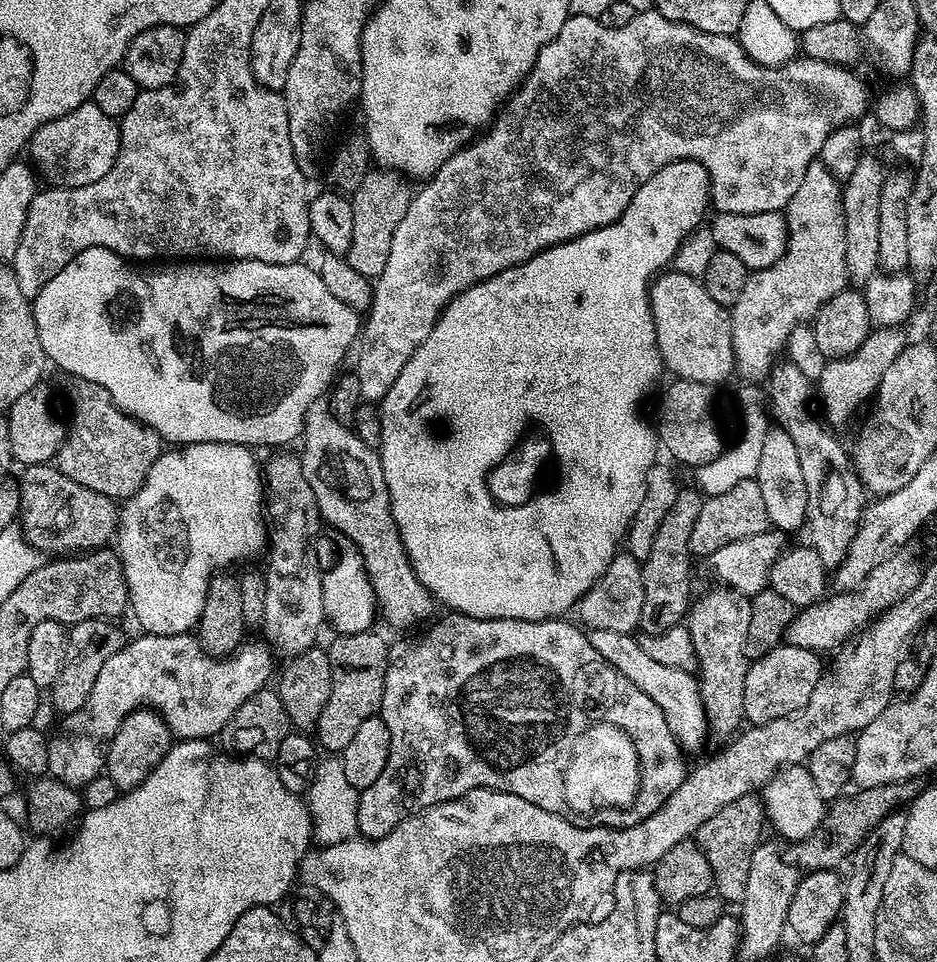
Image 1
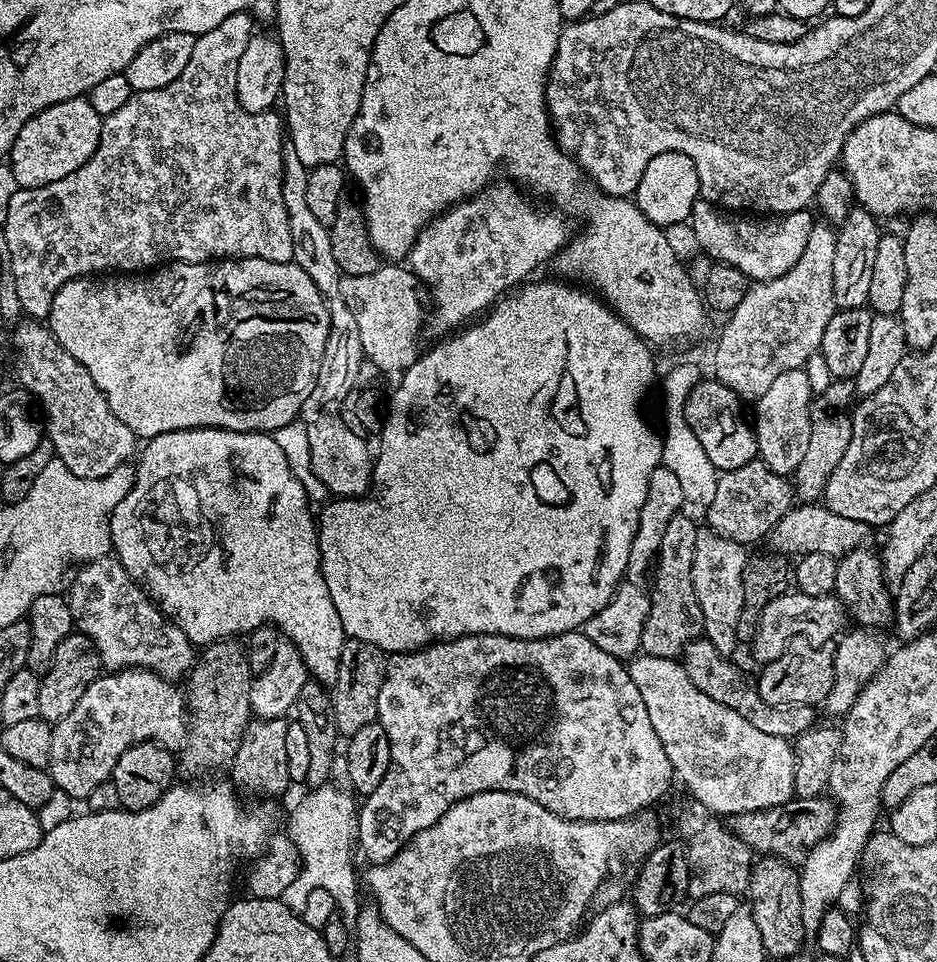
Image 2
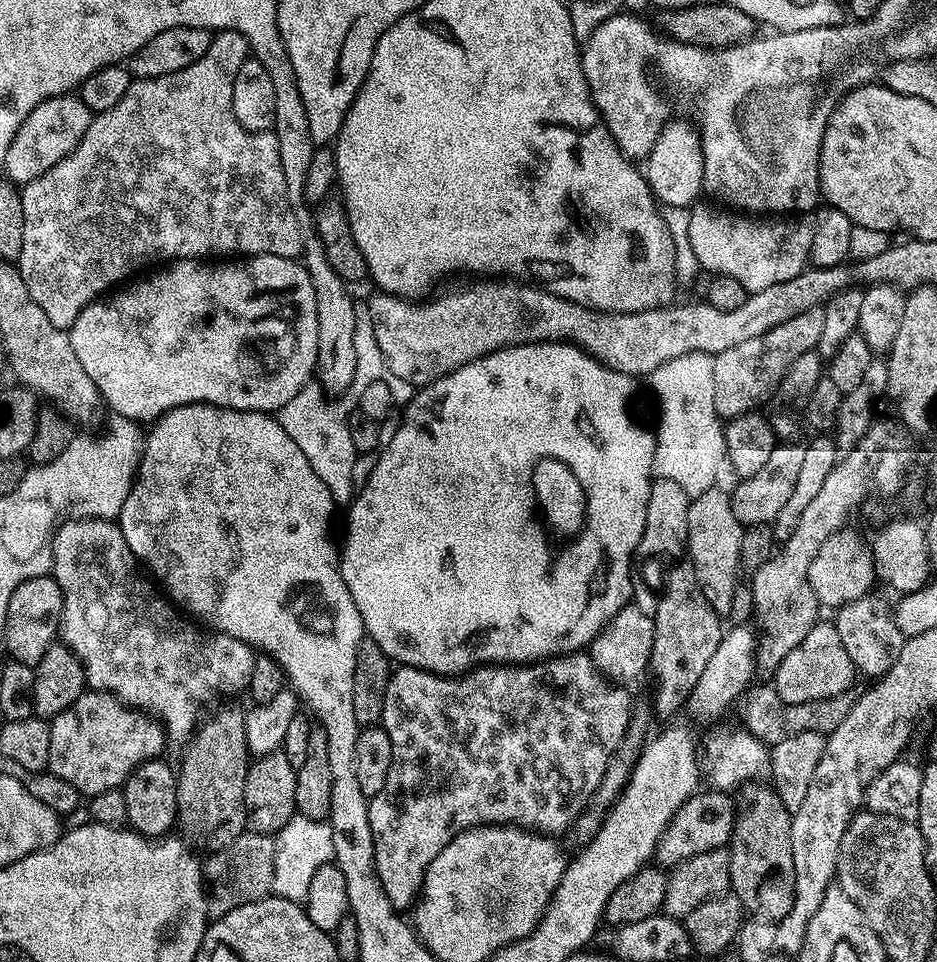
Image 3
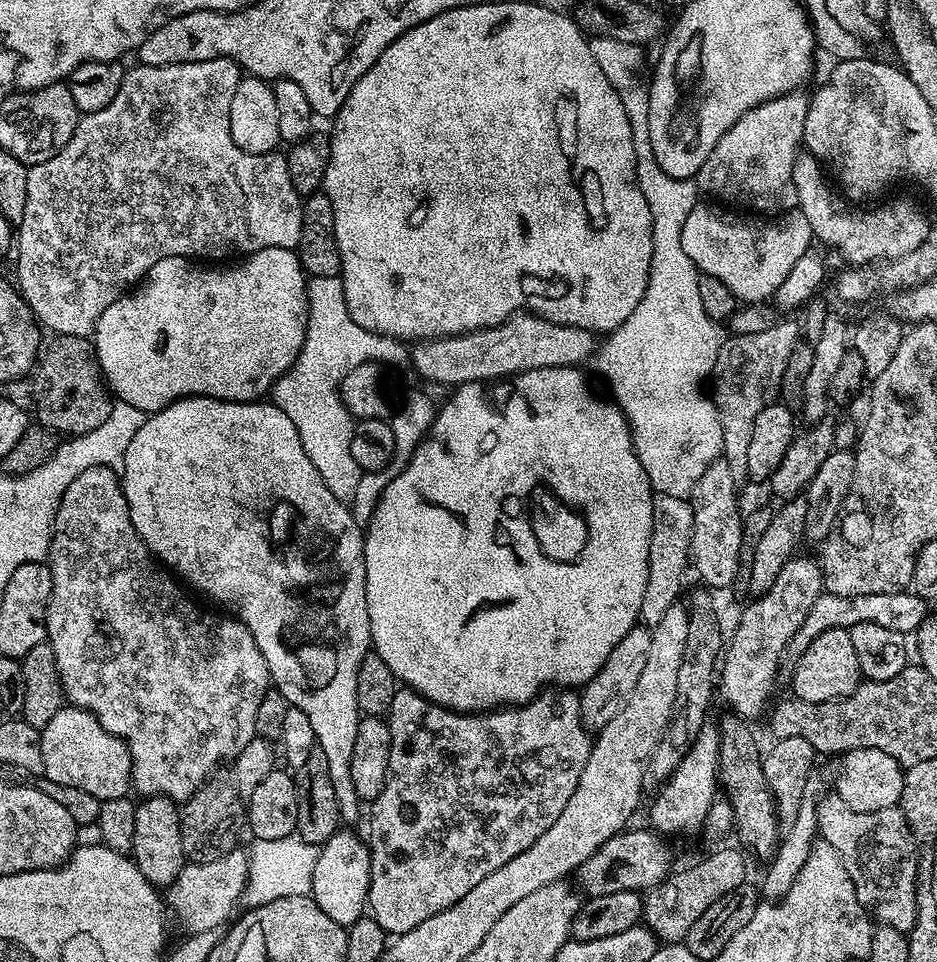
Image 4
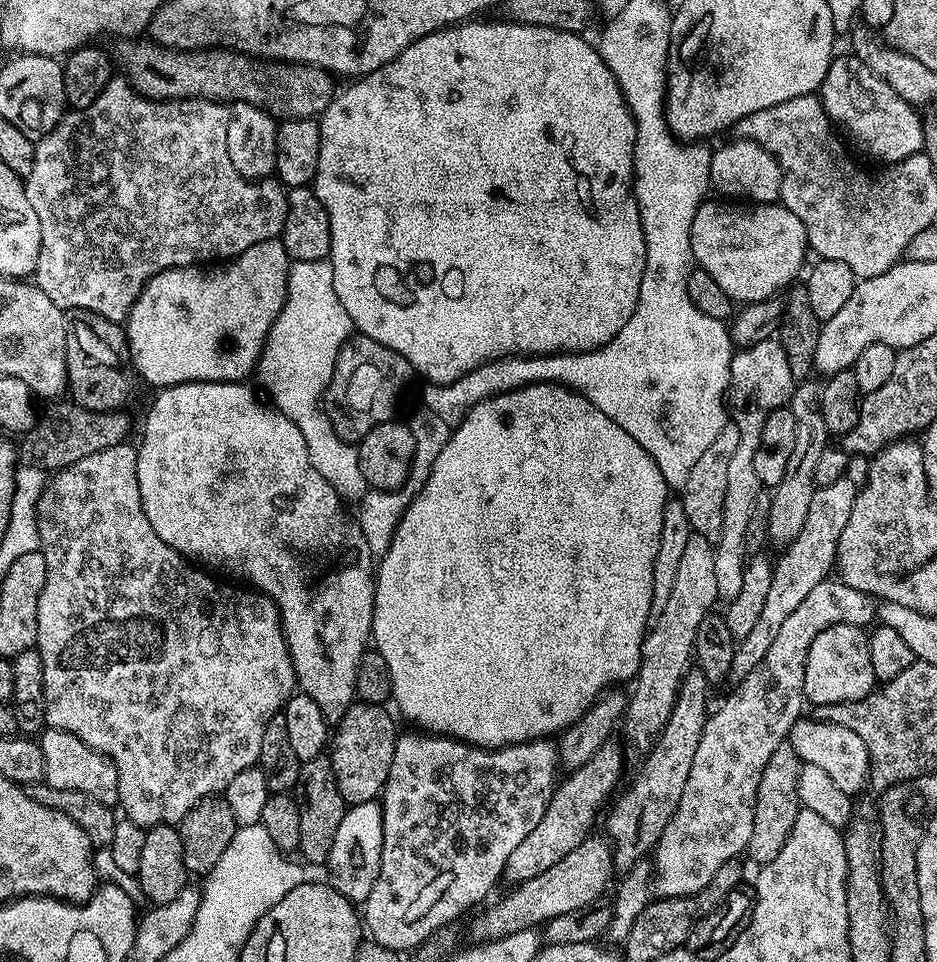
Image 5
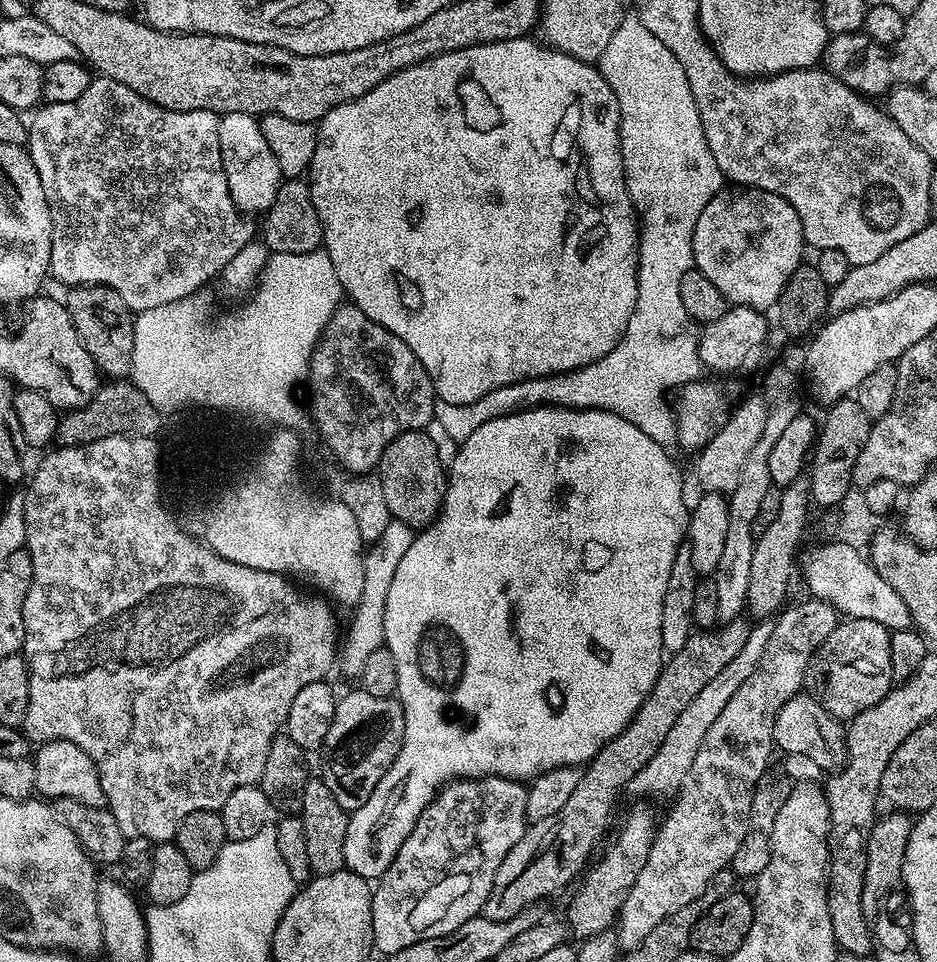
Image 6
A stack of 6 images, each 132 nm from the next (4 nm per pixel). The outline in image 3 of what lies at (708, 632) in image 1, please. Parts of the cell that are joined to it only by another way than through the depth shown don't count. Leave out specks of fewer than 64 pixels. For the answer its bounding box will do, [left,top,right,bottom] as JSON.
[687,486,745,618]

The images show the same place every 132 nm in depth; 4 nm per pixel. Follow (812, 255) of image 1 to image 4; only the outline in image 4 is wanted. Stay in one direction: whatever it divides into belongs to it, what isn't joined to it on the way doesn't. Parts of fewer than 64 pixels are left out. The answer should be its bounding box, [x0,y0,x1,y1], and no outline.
[710,318,801,482]

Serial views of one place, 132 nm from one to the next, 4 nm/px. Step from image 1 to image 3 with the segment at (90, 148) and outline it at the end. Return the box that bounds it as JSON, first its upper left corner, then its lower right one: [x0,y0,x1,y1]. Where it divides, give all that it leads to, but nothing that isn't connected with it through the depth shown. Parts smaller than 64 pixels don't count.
[2,95,94,186]

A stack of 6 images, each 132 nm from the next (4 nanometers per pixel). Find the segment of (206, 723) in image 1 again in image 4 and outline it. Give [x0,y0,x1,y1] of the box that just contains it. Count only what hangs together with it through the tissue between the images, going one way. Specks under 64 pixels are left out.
[40,706,132,801]

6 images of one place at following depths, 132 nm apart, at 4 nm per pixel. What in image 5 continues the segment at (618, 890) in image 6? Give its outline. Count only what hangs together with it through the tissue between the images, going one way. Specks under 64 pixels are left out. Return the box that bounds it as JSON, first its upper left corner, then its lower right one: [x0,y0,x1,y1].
[607,667,710,870]

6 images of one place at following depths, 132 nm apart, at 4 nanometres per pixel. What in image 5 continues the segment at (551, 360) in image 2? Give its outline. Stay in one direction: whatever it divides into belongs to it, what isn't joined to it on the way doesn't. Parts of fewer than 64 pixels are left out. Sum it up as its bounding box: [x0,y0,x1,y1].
[372,384,670,748]

